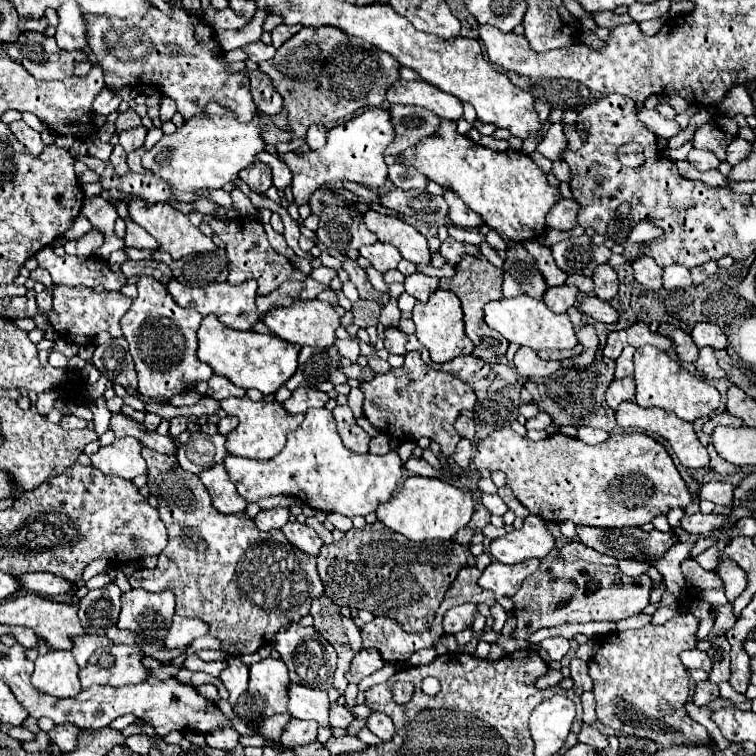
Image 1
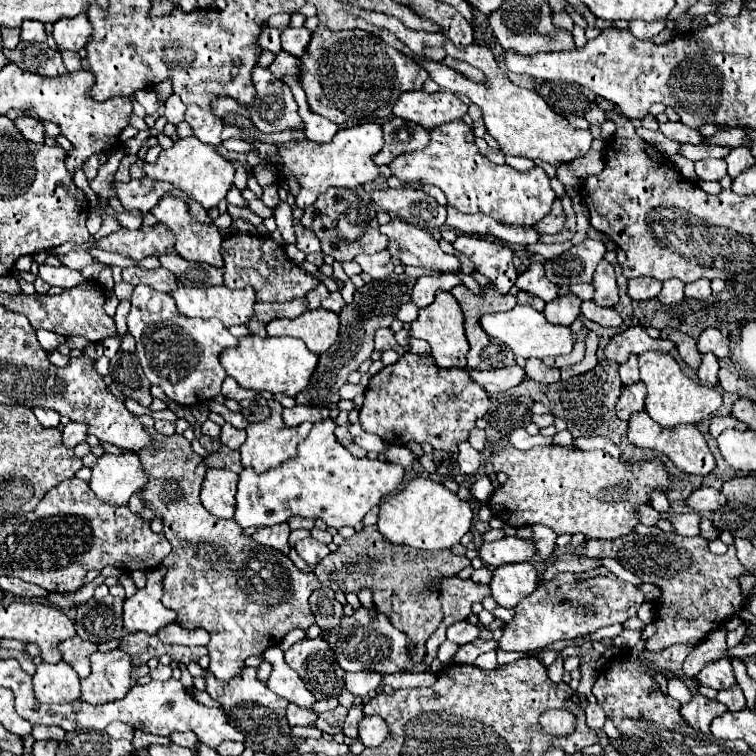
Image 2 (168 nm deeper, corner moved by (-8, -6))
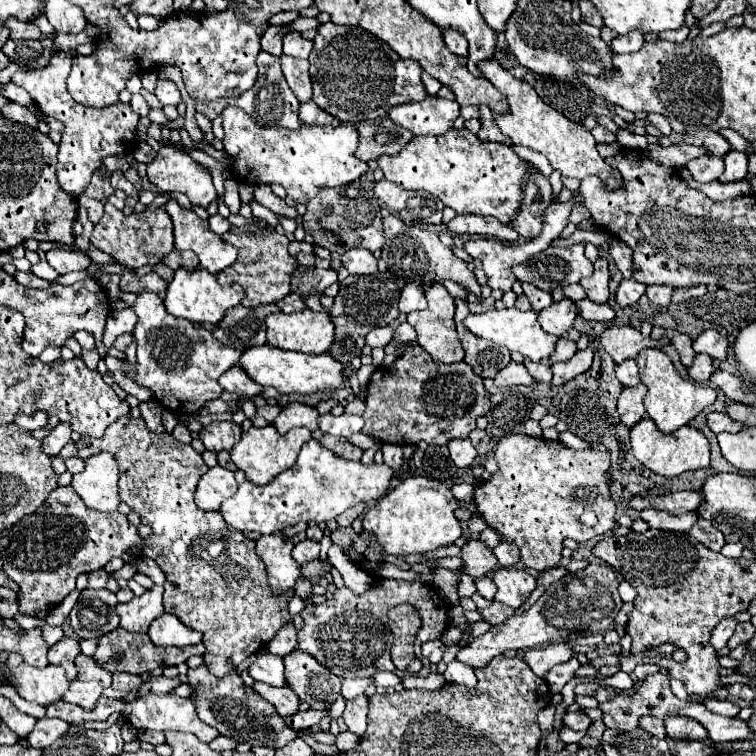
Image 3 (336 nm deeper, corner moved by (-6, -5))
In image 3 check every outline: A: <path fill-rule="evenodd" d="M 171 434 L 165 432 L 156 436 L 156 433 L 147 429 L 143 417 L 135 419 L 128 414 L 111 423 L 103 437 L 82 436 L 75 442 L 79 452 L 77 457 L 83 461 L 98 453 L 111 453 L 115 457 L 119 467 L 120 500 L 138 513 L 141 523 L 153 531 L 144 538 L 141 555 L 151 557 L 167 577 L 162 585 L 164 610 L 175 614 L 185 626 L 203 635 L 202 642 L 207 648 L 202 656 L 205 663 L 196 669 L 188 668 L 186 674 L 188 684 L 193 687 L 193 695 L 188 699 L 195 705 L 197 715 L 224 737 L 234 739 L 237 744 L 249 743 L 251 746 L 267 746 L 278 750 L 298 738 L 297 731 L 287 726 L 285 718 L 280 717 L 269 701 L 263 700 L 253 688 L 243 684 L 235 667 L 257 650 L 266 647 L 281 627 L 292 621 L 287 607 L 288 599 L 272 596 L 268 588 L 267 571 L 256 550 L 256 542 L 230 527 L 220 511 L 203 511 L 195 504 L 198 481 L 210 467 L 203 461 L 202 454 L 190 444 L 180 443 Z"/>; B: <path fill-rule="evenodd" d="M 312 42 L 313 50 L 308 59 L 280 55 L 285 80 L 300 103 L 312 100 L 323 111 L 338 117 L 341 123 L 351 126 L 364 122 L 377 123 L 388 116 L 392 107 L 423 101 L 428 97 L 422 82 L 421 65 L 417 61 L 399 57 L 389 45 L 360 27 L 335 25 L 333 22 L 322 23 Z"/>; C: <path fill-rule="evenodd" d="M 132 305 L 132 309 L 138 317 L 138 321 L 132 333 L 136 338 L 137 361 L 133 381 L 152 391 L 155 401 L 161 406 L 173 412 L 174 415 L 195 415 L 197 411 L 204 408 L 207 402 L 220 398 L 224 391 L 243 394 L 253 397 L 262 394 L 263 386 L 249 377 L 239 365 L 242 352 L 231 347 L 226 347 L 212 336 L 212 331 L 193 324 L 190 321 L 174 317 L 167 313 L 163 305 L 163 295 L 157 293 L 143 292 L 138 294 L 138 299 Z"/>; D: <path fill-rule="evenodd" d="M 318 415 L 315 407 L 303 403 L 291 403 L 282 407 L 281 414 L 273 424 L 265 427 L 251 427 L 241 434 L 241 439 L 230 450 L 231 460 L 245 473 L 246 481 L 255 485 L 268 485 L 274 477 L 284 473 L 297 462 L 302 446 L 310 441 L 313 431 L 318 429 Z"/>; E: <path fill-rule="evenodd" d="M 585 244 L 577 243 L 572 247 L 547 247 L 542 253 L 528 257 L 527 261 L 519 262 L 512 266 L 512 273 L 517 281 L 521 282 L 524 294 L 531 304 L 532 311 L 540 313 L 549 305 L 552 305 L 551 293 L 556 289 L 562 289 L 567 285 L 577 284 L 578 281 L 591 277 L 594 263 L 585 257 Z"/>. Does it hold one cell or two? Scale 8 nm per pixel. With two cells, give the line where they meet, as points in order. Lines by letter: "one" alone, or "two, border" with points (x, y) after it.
A: two, border (204, 664), (217, 677), (224, 676), (230, 670), (234, 670)
B: two, border (308, 59), (310, 79), (312, 99)
C: two, border (238, 364), (231, 366), (218, 378), (217, 382), (224, 390)
D: two, border (273, 424), (272, 426), (280, 434), (285, 433), (292, 427), (299, 426), (312, 431)
E: two, border (522, 284), (531, 283), (550, 293)

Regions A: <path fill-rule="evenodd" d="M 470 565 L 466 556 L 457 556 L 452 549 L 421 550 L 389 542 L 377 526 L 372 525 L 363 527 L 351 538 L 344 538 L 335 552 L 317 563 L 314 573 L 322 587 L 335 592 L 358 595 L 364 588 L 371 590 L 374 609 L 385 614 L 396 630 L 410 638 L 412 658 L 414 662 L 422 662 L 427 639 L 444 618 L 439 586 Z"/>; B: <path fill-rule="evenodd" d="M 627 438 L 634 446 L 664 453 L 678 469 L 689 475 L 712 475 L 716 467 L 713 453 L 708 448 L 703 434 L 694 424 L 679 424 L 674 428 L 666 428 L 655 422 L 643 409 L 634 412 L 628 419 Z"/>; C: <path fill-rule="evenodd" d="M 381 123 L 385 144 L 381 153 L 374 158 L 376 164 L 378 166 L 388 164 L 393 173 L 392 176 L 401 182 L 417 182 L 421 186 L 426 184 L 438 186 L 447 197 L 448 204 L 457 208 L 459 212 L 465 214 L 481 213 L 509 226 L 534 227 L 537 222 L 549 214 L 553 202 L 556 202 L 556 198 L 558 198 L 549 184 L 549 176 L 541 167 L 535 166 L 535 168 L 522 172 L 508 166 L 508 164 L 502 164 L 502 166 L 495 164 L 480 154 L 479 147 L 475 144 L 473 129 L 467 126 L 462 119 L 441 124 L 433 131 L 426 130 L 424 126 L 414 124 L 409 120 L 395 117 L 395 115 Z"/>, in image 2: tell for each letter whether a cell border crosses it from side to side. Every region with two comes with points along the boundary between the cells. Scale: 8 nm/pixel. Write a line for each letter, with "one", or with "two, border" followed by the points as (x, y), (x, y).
A: one
B: one
C: two, border (431, 131), (428, 142), (422, 149), (400, 153), (388, 165)

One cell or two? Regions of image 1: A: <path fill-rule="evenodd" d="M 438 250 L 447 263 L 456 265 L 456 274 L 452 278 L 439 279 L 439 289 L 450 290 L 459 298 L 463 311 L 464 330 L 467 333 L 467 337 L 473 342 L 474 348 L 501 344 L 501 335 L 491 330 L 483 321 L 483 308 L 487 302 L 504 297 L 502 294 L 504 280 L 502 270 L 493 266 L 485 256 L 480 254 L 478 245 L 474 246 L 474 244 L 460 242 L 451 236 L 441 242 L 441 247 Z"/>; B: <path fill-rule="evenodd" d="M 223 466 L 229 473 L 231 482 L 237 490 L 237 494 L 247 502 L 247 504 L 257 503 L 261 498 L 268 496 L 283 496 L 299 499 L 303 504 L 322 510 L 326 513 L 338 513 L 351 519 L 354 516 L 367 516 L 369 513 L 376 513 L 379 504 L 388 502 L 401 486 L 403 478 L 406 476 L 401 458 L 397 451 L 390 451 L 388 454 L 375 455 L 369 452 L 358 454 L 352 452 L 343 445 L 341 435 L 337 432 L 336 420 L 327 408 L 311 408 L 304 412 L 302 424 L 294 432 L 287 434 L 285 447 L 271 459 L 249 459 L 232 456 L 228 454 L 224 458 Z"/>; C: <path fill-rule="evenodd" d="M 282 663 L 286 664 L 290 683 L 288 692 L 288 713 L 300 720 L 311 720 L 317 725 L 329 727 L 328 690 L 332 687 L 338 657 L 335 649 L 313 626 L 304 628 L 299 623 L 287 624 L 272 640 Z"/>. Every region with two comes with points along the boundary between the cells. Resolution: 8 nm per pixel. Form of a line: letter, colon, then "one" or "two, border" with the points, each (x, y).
A: two, border (480, 255), (465, 255), (455, 264)
B: one
C: two, border (290, 682), (309, 687), (327, 691)

